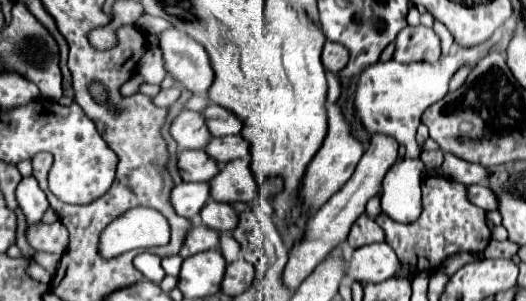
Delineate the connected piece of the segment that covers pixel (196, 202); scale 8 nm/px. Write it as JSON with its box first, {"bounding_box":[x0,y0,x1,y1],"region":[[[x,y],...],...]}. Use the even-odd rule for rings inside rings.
{"bounding_box":[171,183,211,219],"region":[[[179,183],[171,191],[171,203],[179,215],[193,219],[201,213],[201,207],[211,199],[209,183]]]}

